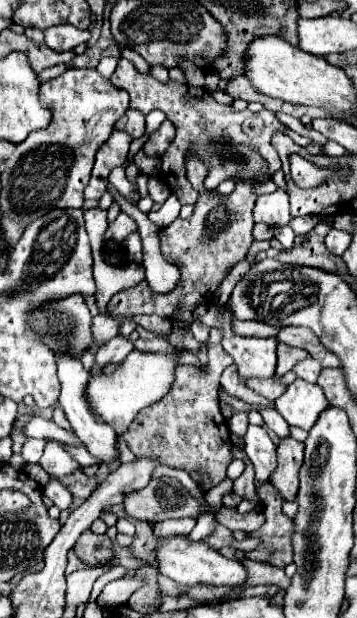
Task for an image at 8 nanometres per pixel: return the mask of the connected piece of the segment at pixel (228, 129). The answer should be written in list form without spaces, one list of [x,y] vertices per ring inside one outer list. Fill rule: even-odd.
[[[121,58],[117,64],[115,74],[111,76],[111,82],[117,88],[123,88],[131,96],[131,108],[141,110],[143,114],[151,110],[161,110],[165,116],[175,124],[177,136],[169,144],[169,148],[161,154],[161,172],[159,178],[169,186],[169,190],[179,198],[181,204],[195,204],[197,192],[191,188],[187,176],[185,176],[185,152],[189,148],[195,148],[199,156],[209,164],[209,174],[205,178],[205,188],[215,190],[225,178],[241,178],[251,176],[259,168],[267,168],[269,174],[281,168],[281,160],[277,156],[277,150],[271,144],[271,136],[279,132],[281,124],[269,110],[261,110],[253,114],[251,110],[235,110],[233,106],[221,106],[213,100],[213,96],[205,88],[195,88],[169,82],[161,84],[149,74],[141,74],[135,70],[135,66]],[[191,92],[191,96],[189,96]],[[191,98],[191,102],[189,102]],[[259,156],[259,158],[257,158]]]

